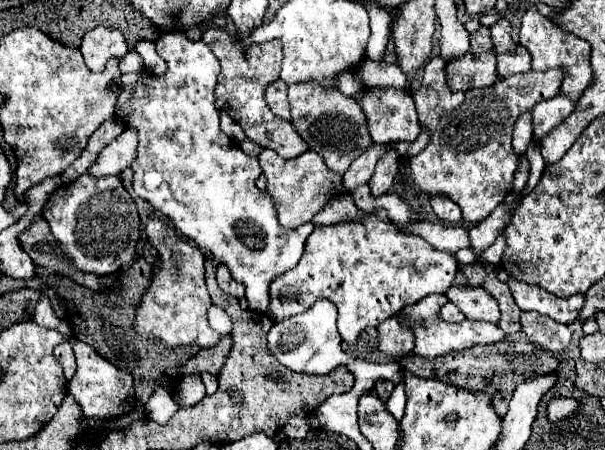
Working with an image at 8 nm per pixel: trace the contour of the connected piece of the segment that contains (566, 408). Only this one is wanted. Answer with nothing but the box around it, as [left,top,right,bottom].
[547,397,579,423]

